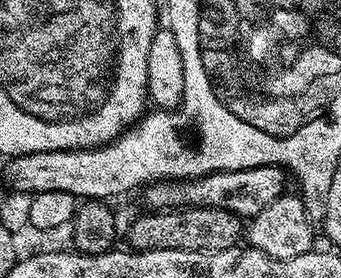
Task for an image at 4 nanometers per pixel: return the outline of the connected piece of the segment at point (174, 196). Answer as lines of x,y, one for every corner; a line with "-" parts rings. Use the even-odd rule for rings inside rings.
263,165
238,171
218,171
205,177
189,177
186,181
155,181
152,185
144,186
142,196
149,210
186,209
189,205
202,207
218,207
222,211
230,211
241,219
251,219
258,211
266,211
274,199
285,192
285,170
278,165

